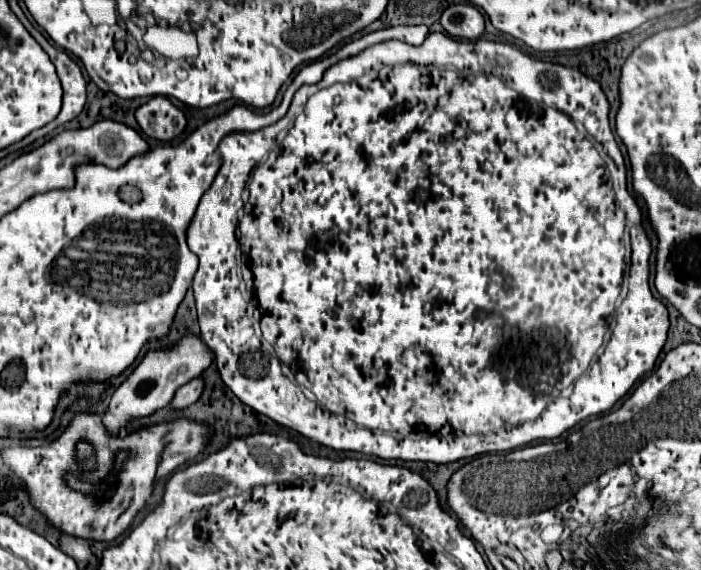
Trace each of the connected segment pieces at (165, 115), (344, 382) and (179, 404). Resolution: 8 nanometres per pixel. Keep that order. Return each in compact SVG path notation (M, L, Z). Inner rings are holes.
M152 98L136 110L136 120L146 136L170 142L186 130L184 114L168 98Z
M430 32L430 36L426 38L422 46L410 46L410 44L394 42L394 40L382 42L382 44L376 44L374 48L366 48L358 56L352 56L352 58L346 58L334 64L332 68L326 70L324 78L318 84L304 85L296 92L287 114L278 121L278 124L266 126L260 132L248 132L248 134L234 132L228 138L224 138L218 146L222 166L212 186L204 192L200 206L196 210L196 218L192 220L186 232L190 250L200 258L200 266L198 266L198 272L192 284L194 298L196 298L196 310L198 310L198 322L200 322L200 336L214 350L216 366L220 370L224 384L244 404L248 404L256 412L328 448L362 452L362 454L378 456L384 460L420 460L420 462L436 462L436 464L456 462L460 458L472 458L484 452L510 452L514 448L526 446L536 440L554 440L562 432L586 420L588 416L608 412L614 406L614 402L620 400L642 374L654 368L656 358L666 342L666 334L670 326L666 306L660 300L656 300L650 292L648 280L650 280L652 248L642 228L640 208L626 190L626 168L624 168L618 142L610 130L608 110L610 110L608 100L600 84L574 68L535 60L535 57L520 52L518 48L510 44L485 39L471 42L456 39L441 32ZM572 120L582 124L586 132L594 136L596 142L602 144L604 152L616 162L618 170L622 172L620 184L618 184L618 202L622 204L624 210L616 202L616 194L612 190L610 172L608 172L604 158L598 154L598 150L586 138L586 134L582 134L576 128ZM374 132L376 134L380 132L384 138L372 138ZM250 176L252 176L248 184L250 196L242 206L242 218L238 224L240 196L244 194L246 182ZM290 200L294 200L292 206L290 204L286 206L286 202ZM624 224L628 226L630 240L632 240L628 294L618 306L616 326L612 330L612 338L606 344L604 354L600 354L598 364L590 368L592 356L602 346L602 338L616 310L616 298L622 290L622 282L626 276L626 248L622 242ZM238 244L242 252L242 266L240 266L242 278L248 286L248 292L252 292L252 298L256 302L256 308L254 308L256 316L260 316L260 330L262 330L260 336L254 330L254 322L248 316L246 302L238 288L238 272L236 272ZM506 282L512 284L512 290L514 290L512 300L504 300ZM518 298L524 300L522 302L524 308L534 310L530 318L522 316L518 320L518 304L520 304ZM498 316L504 316L506 326L496 324ZM486 358L492 358L492 364L508 366L510 362L510 366L514 366L518 374L510 386L502 386L502 392L496 394L498 408L492 408L490 410L492 414L488 414L488 396L484 396L482 392L486 390L484 382L488 382L490 360ZM480 378L482 378L482 386L480 386L480 392L476 392L478 388L474 386L472 390L472 382L480 382ZM302 388L310 390L316 396L316 400L310 402ZM536 398L544 398L542 402L546 404L538 404Z
M198 376L198 378L190 380L188 384L184 384L184 386L176 392L176 396L174 396L174 400L172 400L172 406L174 406L174 408L186 408L186 406L194 404L194 402L200 398L202 390L204 390L204 378Z

